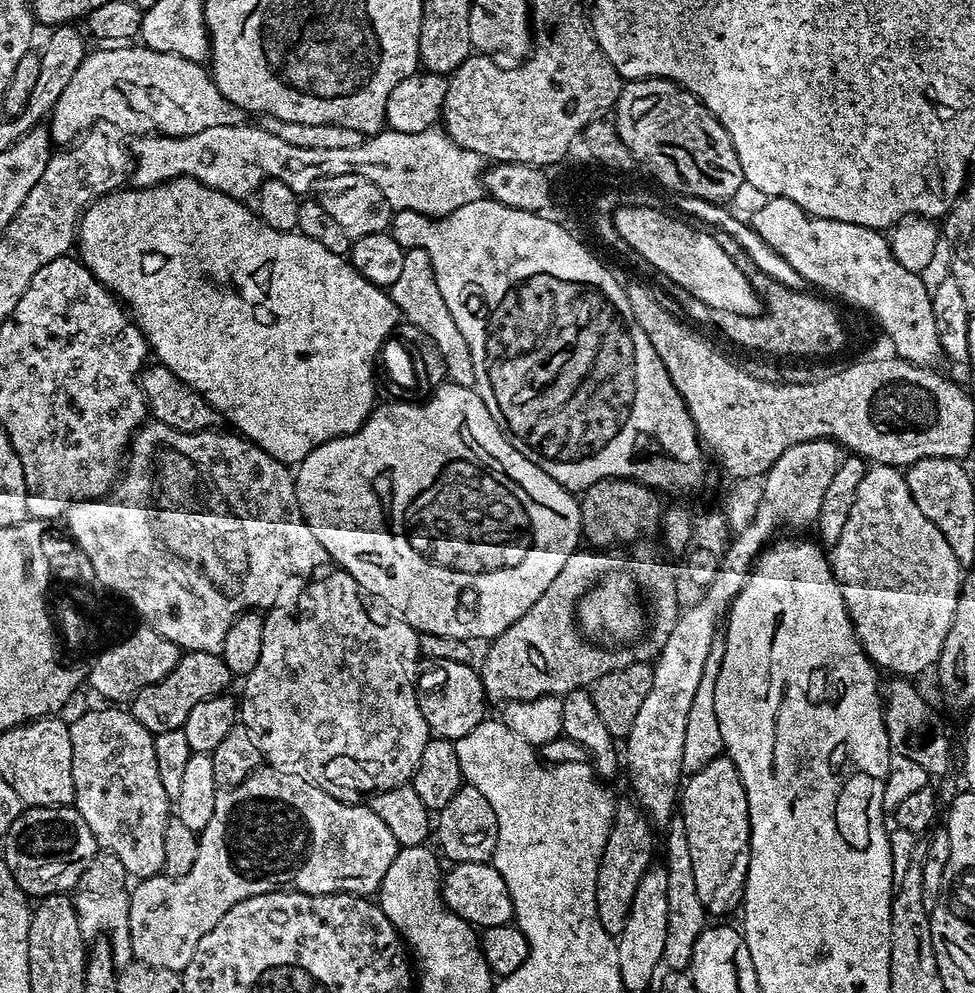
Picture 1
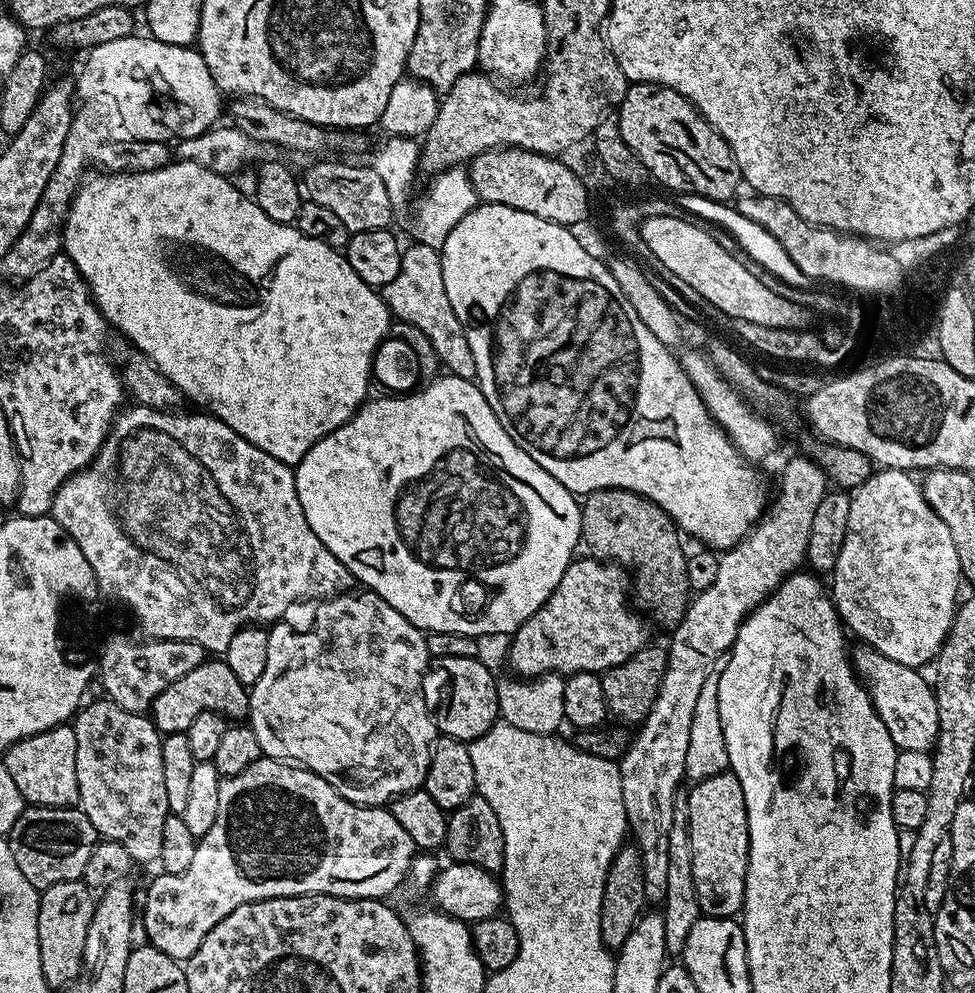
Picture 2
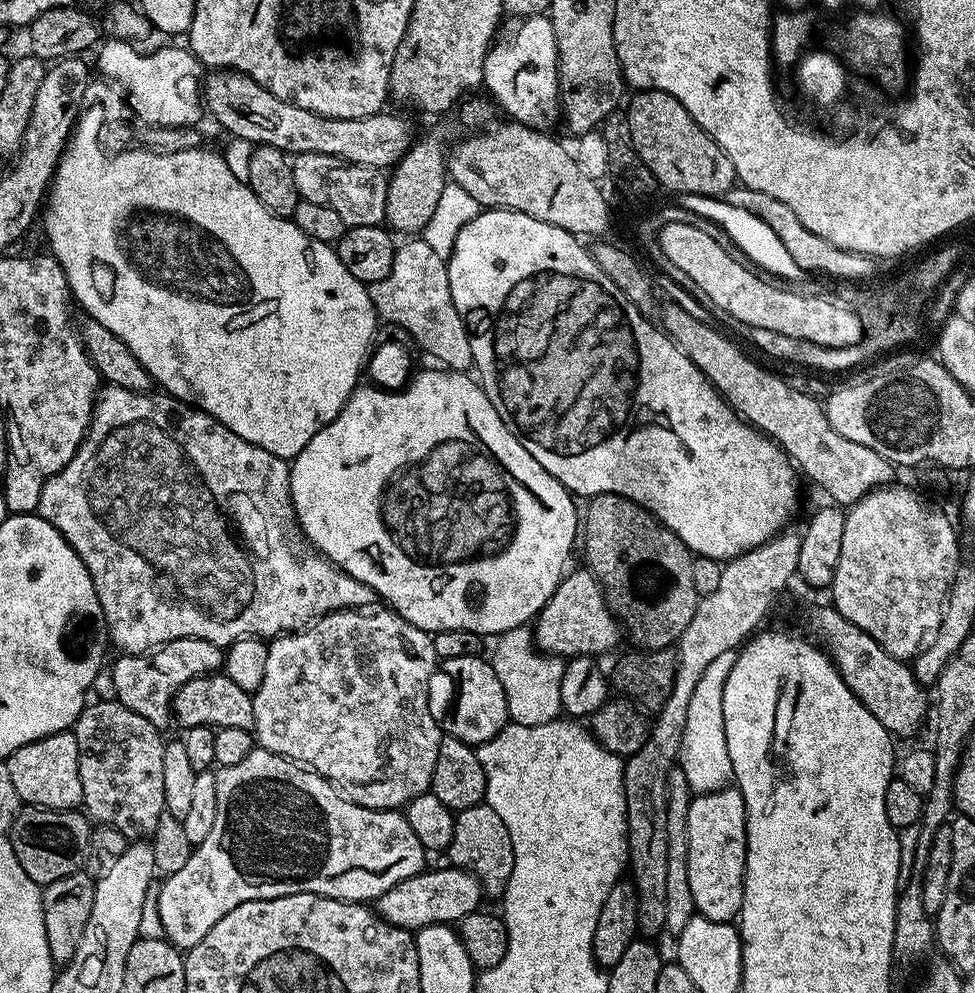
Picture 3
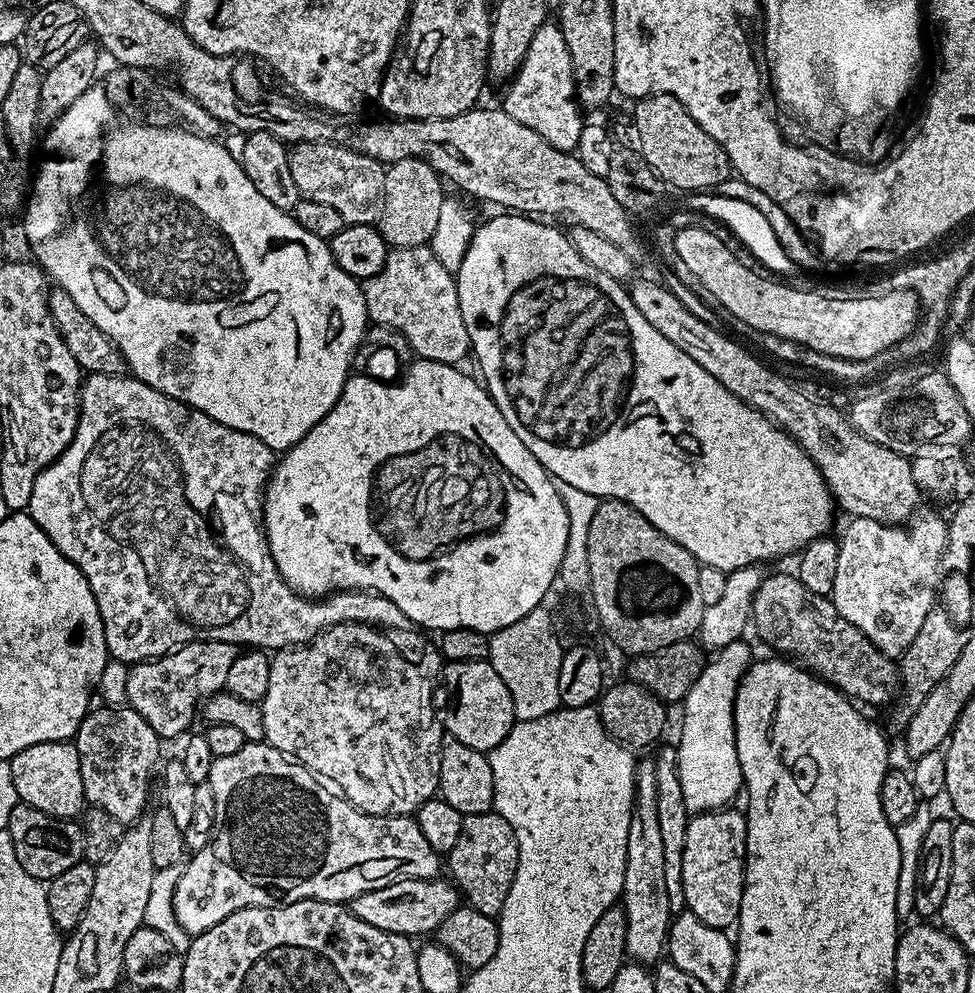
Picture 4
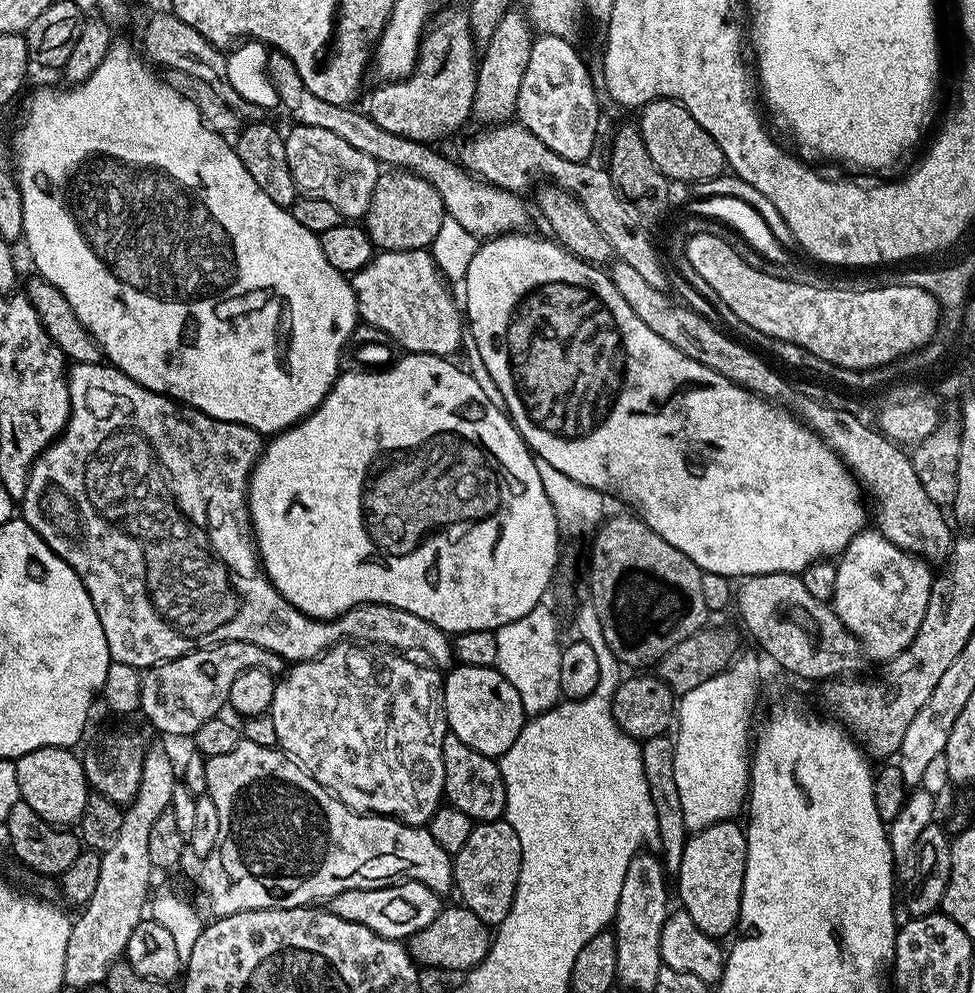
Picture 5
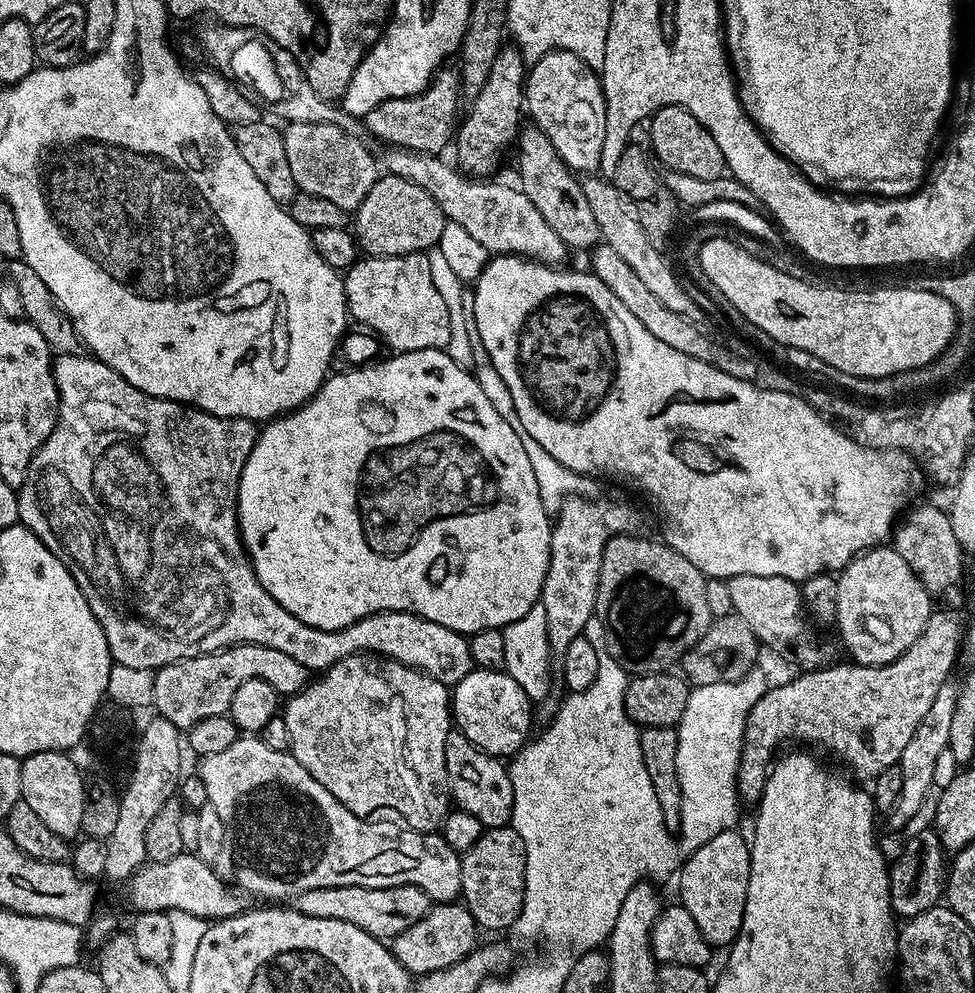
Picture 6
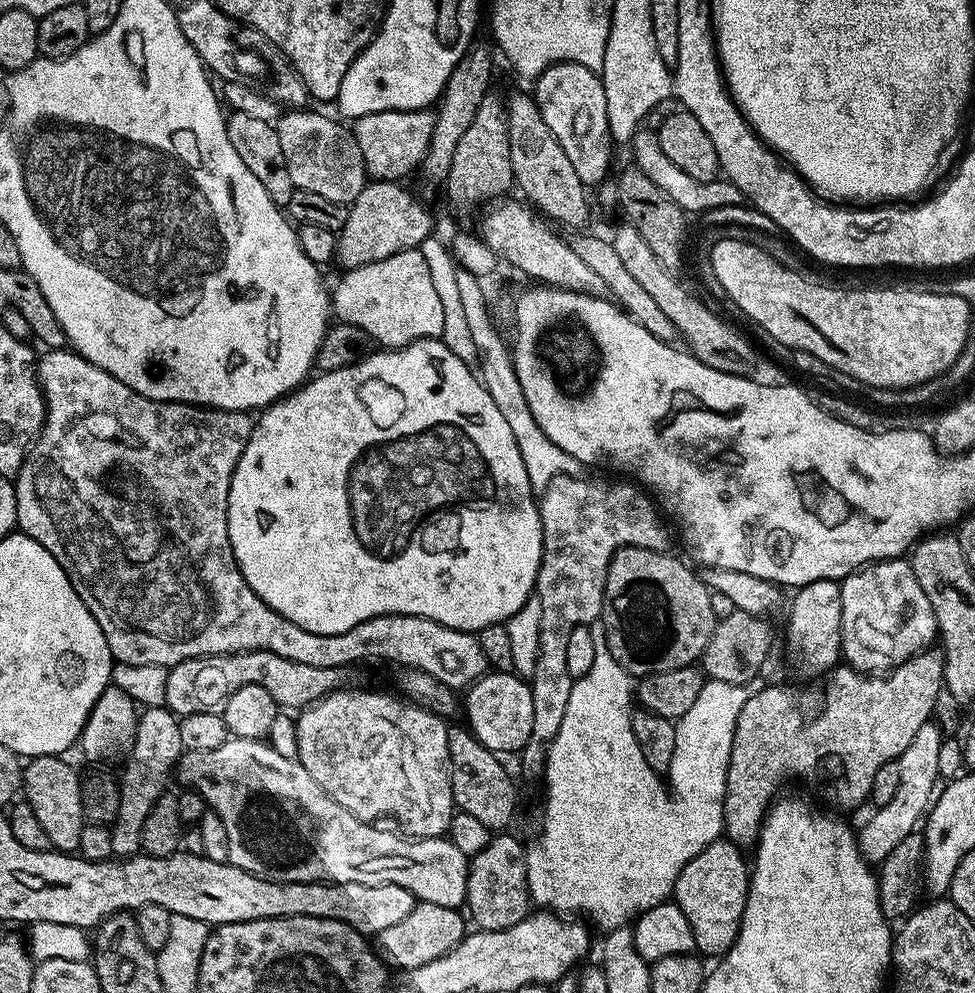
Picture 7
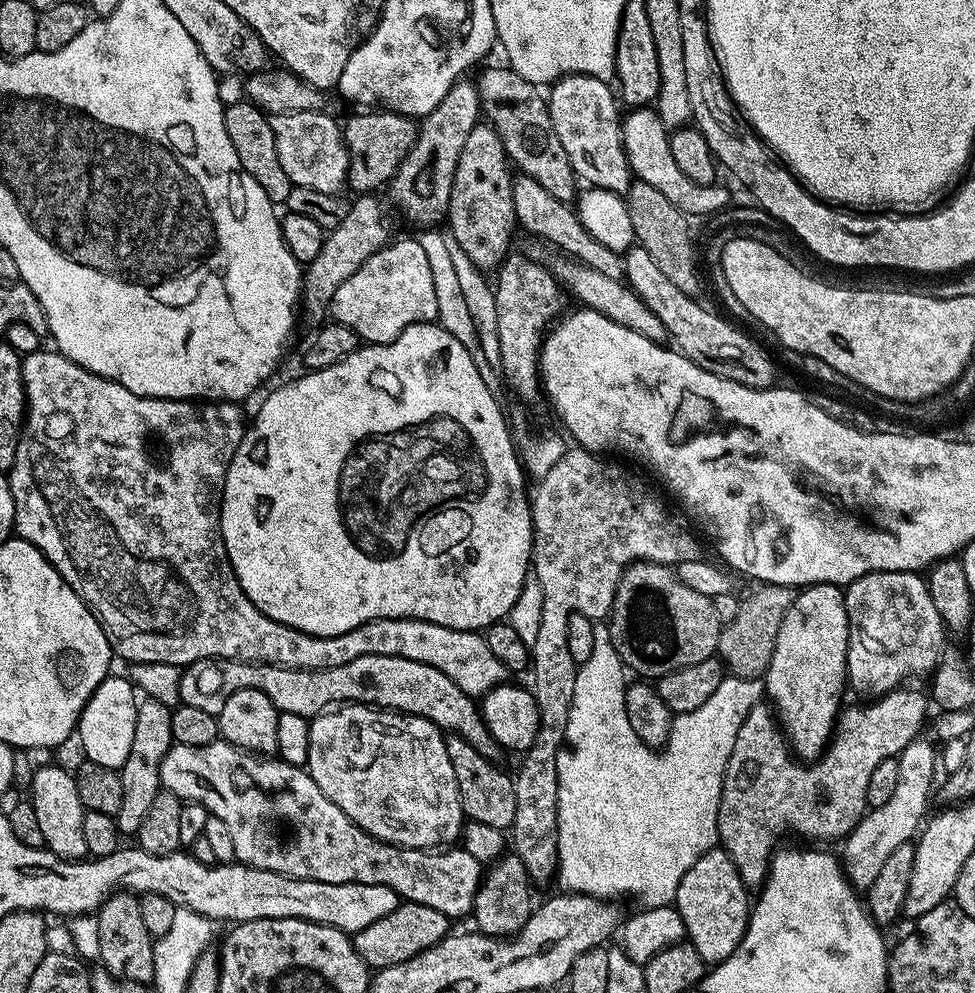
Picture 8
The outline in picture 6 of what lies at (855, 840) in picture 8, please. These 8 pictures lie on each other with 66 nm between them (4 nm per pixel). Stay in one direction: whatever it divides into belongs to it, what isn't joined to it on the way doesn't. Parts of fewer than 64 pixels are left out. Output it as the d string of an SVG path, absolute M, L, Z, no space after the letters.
M952 682L940 687L938 694L934 698L934 703L930 705L930 711L927 712L926 718L922 718L918 730L914 730L914 738L910 738L910 743L906 745L906 750L902 750L902 758L898 765L902 770L902 794L898 794L896 807L890 813L892 824L898 830L903 829L907 820L916 813L926 792L933 789L934 765L938 754L942 754L942 750L948 747L950 714L954 714L956 709L957 691L957 685Z

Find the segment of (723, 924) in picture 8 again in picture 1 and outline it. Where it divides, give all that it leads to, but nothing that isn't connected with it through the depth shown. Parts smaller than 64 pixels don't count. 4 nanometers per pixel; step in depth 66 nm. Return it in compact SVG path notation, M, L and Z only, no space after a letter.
M721 754L711 760L702 770L691 773L682 788L678 800L678 812L686 822L686 842L690 842L690 859L694 865L694 882L698 889L698 898L702 902L705 913L712 918L728 918L732 911L739 909L744 902L744 887L750 866L750 818L746 790L742 786L742 778L729 760Z

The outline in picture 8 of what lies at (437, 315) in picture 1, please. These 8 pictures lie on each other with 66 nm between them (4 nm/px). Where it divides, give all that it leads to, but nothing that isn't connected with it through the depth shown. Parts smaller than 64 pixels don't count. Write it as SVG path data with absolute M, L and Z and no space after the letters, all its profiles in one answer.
M393 239L382 250L378 250L338 290L330 305L330 316L335 323L346 326L356 332L361 341L369 344L389 344L411 324L427 324L436 320L438 314L438 297L434 295L434 277L430 275L430 262L422 250L419 239Z

